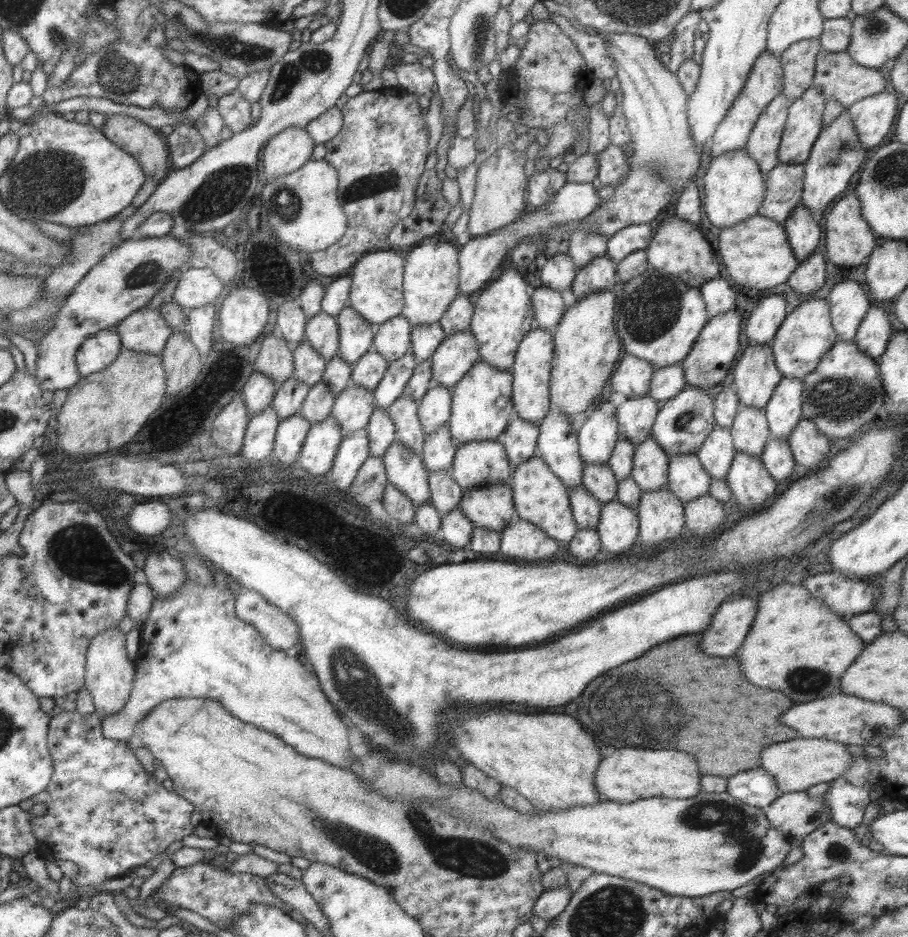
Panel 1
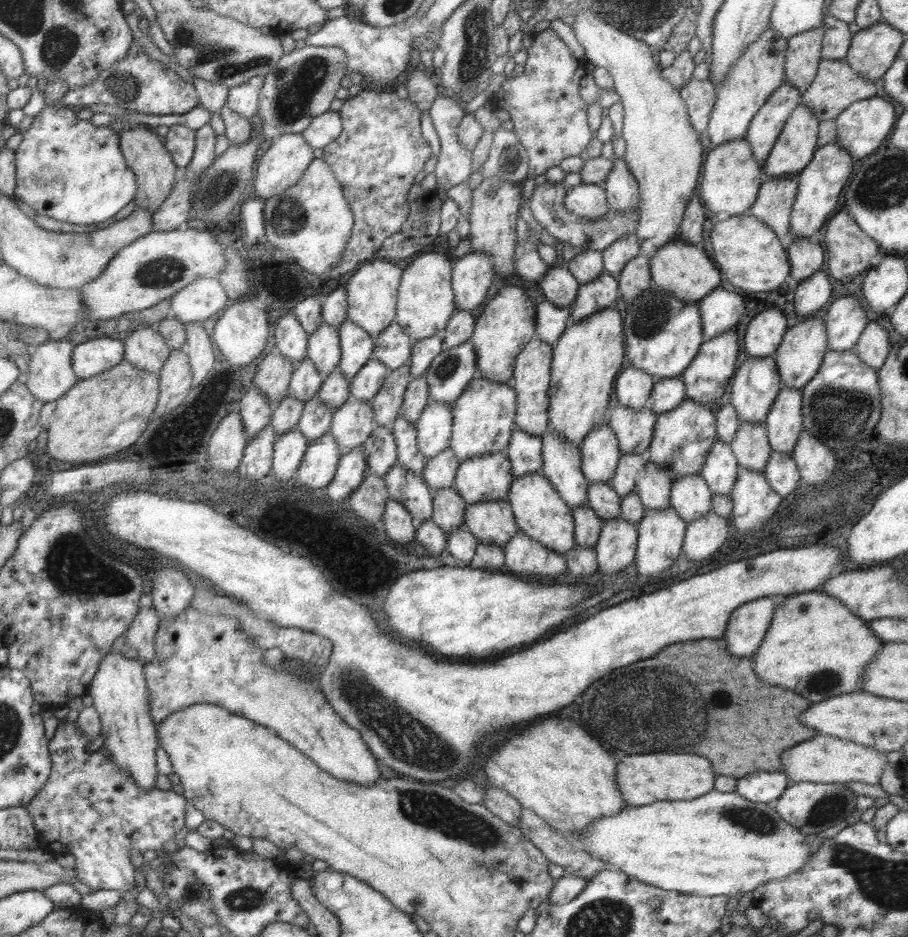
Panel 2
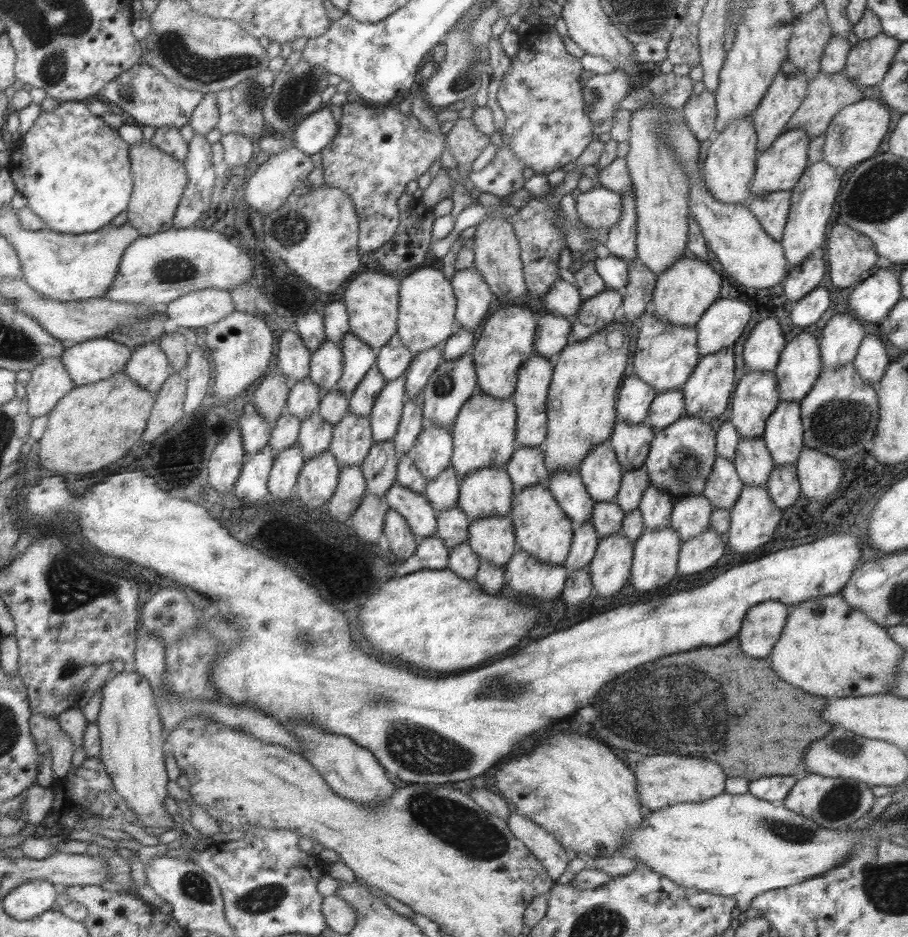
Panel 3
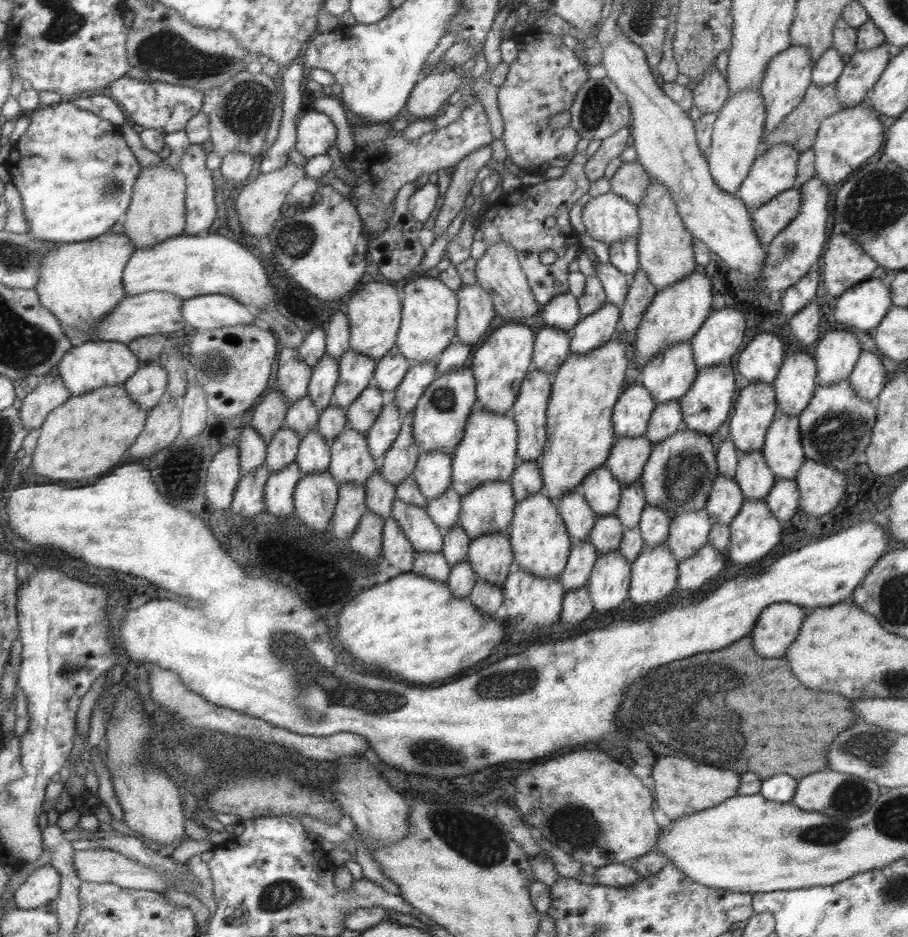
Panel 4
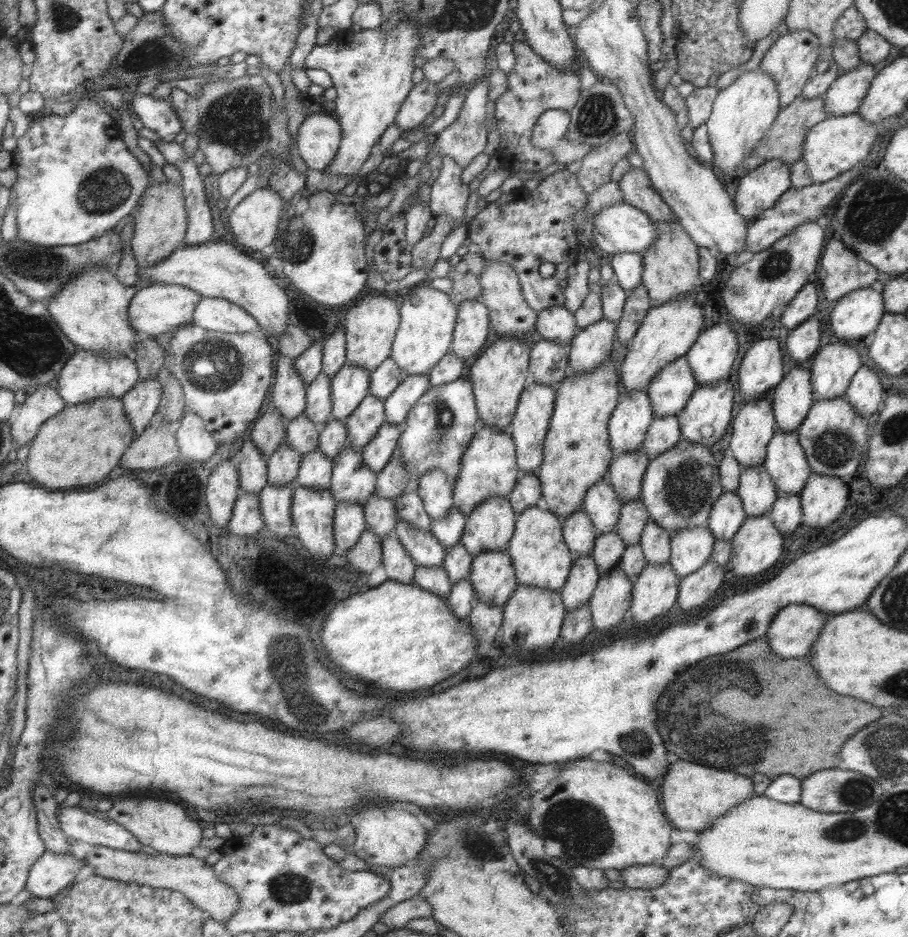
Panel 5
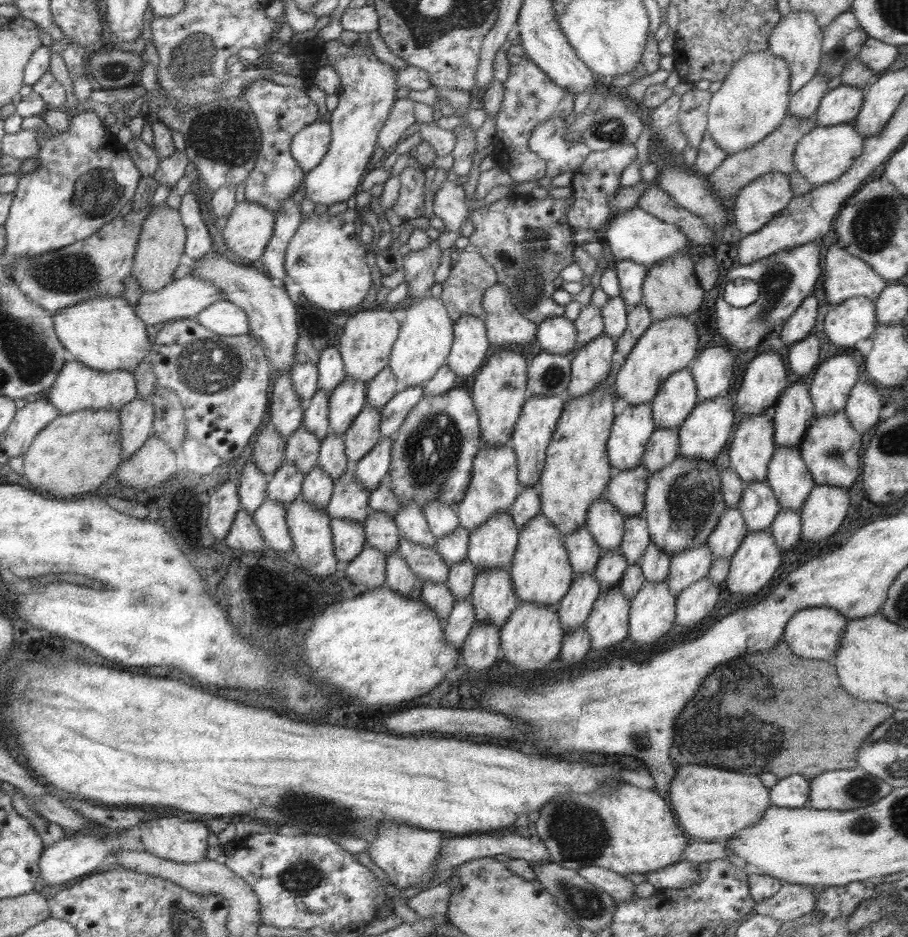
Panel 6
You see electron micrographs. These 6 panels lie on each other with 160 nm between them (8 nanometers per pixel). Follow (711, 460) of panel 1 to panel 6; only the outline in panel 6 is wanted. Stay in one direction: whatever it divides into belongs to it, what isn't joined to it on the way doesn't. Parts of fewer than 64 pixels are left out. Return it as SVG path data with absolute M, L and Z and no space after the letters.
M726 506L725 512L719 516L719 522L713 528L713 532L706 538L707 548L709 548L712 558L729 560L747 533L739 510L736 507Z

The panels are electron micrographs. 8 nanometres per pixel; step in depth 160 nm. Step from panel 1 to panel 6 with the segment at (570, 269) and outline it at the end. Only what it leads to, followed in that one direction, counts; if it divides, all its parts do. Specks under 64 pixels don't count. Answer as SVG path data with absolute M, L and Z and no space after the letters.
M561 315L544 318L536 325L536 340L539 342L541 351L568 355L574 350L577 337L572 320L567 320Z

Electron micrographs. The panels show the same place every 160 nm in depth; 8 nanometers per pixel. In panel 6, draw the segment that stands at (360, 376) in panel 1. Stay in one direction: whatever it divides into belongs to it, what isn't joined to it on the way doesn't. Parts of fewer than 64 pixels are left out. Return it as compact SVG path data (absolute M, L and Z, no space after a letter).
M371 405L364 406L345 432L342 432L348 461L356 462L380 439L380 413Z

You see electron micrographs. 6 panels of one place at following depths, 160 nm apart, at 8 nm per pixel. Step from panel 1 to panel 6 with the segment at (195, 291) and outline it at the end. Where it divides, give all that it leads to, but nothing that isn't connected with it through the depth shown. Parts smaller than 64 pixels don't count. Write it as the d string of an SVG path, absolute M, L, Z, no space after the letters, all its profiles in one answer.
M217 300L207 305L193 318L207 330L222 337L247 335L250 332L245 312L225 300Z

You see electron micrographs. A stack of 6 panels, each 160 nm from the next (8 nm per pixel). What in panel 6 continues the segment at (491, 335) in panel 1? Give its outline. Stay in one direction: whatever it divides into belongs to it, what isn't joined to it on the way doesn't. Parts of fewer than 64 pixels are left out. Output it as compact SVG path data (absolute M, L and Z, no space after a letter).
M508 348L491 353L473 377L470 395L478 414L480 436L489 445L505 445L511 438L515 421L528 395L526 370L527 362L522 353L517 352L517 348Z

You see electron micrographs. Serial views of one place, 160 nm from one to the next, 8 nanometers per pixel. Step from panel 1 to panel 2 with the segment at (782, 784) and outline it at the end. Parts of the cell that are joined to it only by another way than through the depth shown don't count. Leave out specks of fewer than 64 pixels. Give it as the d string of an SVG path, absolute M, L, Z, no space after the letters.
M815 734L811 738L782 750L778 757L788 784L795 782L839 784L849 781L877 784L884 765L887 764L887 753L827 734Z

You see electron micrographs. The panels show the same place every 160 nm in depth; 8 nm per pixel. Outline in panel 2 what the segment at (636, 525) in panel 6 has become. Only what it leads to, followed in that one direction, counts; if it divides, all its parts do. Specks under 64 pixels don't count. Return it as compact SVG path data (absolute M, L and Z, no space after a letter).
M622 453L616 462L613 474L608 478L608 485L619 496L623 498L629 494L631 489L635 489L635 479L638 472L643 470L647 462L646 455Z

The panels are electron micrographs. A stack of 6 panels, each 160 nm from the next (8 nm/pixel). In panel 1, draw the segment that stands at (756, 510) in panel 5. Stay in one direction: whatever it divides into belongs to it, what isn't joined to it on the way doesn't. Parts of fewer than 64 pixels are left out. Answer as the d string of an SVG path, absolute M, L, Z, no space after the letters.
M738 406L730 426L732 443L737 451L759 457L769 434L764 409Z

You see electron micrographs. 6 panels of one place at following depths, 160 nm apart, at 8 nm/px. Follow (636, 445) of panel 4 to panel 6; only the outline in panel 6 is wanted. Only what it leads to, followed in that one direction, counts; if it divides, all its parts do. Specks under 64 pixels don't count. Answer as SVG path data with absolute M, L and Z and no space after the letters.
M641 464L614 471L606 486L604 498L621 516L643 516L647 477L650 472Z

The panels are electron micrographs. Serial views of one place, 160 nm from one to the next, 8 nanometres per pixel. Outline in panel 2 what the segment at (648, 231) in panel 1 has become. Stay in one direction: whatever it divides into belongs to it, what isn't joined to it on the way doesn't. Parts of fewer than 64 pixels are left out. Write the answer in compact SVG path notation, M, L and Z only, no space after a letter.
M634 234L625 235L603 249L601 254L603 271L617 278L625 263L640 254L639 239Z

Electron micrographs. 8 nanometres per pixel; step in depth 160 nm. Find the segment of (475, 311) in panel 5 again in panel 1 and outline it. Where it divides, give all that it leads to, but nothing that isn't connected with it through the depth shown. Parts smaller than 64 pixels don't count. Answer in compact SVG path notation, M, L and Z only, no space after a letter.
M586 153L568 164L566 170L566 182L552 196L551 200L538 209L527 209L521 216L512 223L506 224L501 229L495 229L482 237L471 237L463 246L459 247L459 274L458 292L463 296L473 298L475 294L485 286L485 282L491 278L491 272L499 266L504 254L515 248L519 243L526 241L535 232L547 233L547 227L551 224L566 224L573 220L580 220L587 217L599 204L600 199L593 188L592 180L597 174L597 159L595 154Z

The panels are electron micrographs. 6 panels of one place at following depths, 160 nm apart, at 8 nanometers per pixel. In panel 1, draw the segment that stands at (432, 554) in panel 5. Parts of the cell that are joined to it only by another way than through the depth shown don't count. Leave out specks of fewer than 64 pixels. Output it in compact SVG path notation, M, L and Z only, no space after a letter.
M395 438L380 459L384 464L387 482L407 496L415 509L430 500L429 470L420 455Z

